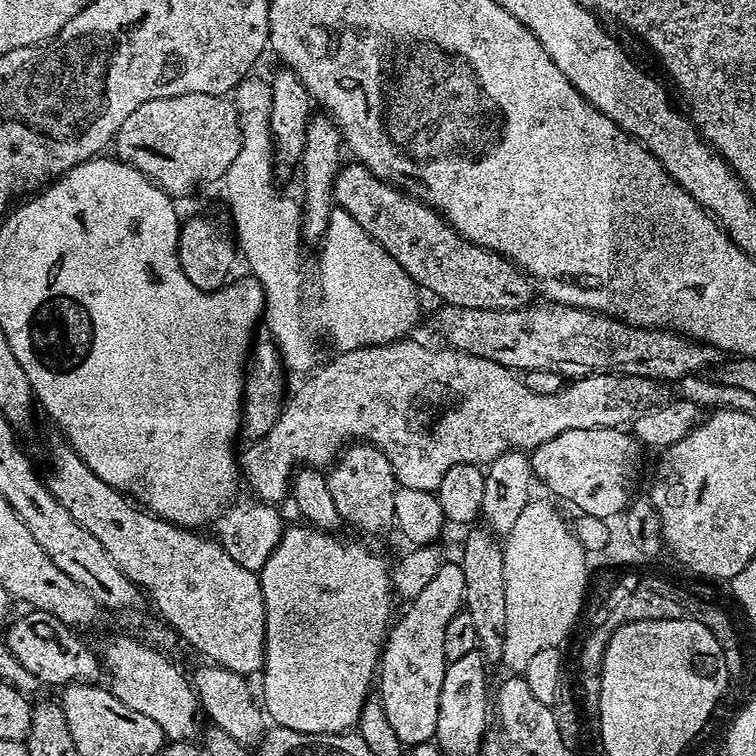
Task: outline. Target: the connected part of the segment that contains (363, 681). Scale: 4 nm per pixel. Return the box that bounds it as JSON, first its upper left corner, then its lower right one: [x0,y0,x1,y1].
[259,526,394,734]

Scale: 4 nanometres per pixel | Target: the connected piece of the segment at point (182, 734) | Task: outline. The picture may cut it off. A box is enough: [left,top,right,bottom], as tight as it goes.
[102,636,201,741]

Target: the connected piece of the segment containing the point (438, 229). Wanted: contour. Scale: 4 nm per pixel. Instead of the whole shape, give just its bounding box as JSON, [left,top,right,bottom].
[333,162,534,310]

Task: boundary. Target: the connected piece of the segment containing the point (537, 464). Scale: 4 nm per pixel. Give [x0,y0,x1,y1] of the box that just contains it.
[530,428,642,521]

